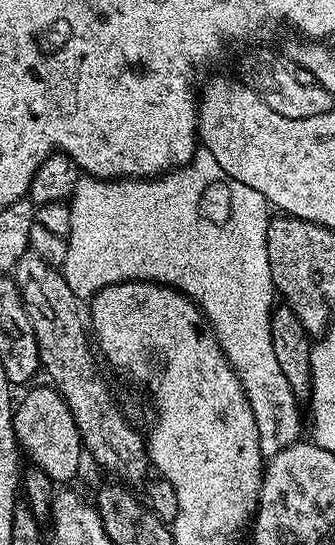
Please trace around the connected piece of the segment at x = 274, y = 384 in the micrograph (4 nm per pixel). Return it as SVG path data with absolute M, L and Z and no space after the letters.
M202 146L196 147L191 156L191 161L182 168L172 168L170 172L164 172L150 178L120 178L117 180L101 180L97 176L80 175L79 181L69 201L71 210L71 225L69 226L69 246L65 254L65 262L62 266L62 274L65 282L69 282L69 290L81 302L90 301L95 293L107 288L110 284L124 284L127 280L149 280L152 284L161 284L168 288L176 288L178 292L184 292L190 300L194 300L196 306L203 312L203 317L210 324L225 358L231 364L231 369L237 374L241 382L241 390L245 390L245 398L249 398L253 410L253 422L257 422L257 438L261 454L265 460L275 457L291 444L300 443L299 436L299 408L297 398L292 394L289 382L281 365L277 362L277 354L273 354L273 338L271 337L271 310L273 307L273 285L271 271L269 270L269 254L267 253L267 225L269 223L269 205L267 199L253 186L245 186L245 182L237 182L237 178L229 178L225 170L209 150Z

